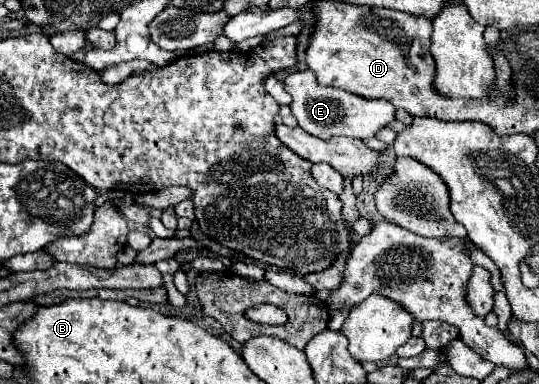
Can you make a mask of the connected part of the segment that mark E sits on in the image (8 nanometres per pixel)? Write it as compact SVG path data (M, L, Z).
M309 70L293 72L285 80L285 90L293 96L291 112L297 118L299 126L317 136L317 138L331 138L331 136L349 136L349 138L371 138L377 130L387 126L395 120L395 106L385 100L367 100L347 90L319 86L315 76Z

